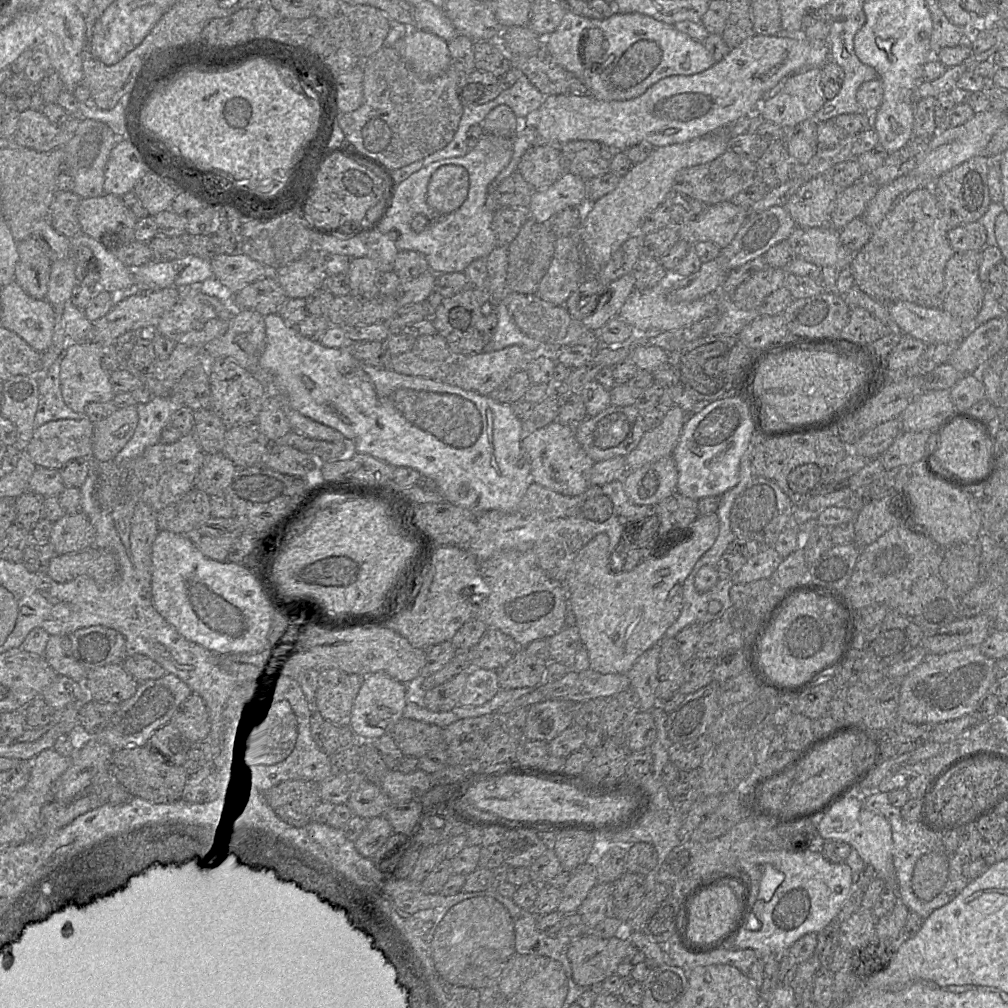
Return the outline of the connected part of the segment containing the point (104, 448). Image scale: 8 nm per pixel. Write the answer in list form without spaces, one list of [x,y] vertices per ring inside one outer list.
[[[137,405],[117,408],[94,423],[92,457],[99,463],[115,458],[133,436],[138,423]]]

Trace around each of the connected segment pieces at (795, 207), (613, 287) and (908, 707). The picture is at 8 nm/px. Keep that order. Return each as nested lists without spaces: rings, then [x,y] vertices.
[[[824,175],[807,181],[786,202],[784,207],[797,227],[816,228],[829,226],[839,189]]]
[[[631,273],[611,282],[606,294],[600,297],[595,311],[581,320],[584,326],[598,333],[609,319],[618,315],[634,289],[635,278]]]
[[[966,647],[945,654],[928,654],[901,681],[898,718],[910,723],[937,725],[949,720],[957,719],[978,709],[982,698],[996,687],[994,673],[995,661],[985,656],[979,647]]]

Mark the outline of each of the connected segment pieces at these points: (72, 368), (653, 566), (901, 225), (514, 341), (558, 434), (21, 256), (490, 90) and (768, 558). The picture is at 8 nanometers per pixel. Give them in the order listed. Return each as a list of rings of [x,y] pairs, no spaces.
[[[91,341],[69,342],[62,353],[61,393],[65,404],[77,413],[84,413],[86,405],[90,402],[109,402],[115,395],[108,379],[109,372],[101,365],[104,353],[102,345]]]
[[[717,513],[699,516],[689,527],[685,528],[678,535],[678,541],[669,550],[661,553],[659,556],[651,556],[644,559],[634,569],[629,572],[614,572],[609,568],[608,546],[609,538],[605,533],[596,535],[589,543],[587,543],[575,557],[572,567],[567,575],[565,587],[568,594],[568,608],[575,616],[575,626],[577,627],[583,647],[588,652],[590,669],[602,674],[627,674],[636,660],[648,649],[658,645],[664,638],[667,629],[677,620],[683,608],[683,585],[691,573],[696,562],[703,556],[714,544],[719,533],[719,519]]]
[[[932,187],[913,190],[895,204],[873,230],[868,243],[855,253],[850,264],[855,284],[867,295],[879,301],[908,301],[927,308],[942,308],[945,267],[955,253],[948,241],[947,233],[944,215]]]
[[[505,301],[498,303],[498,324],[493,335],[493,351],[519,345],[526,350],[538,350],[542,344],[525,335],[516,325]]]
[[[554,421],[545,427],[526,432],[522,439],[529,463],[531,482],[565,496],[577,496],[589,487],[588,471],[595,463],[582,449],[575,436],[575,425]]]
[[[33,236],[17,242],[17,251],[14,281],[31,297],[46,299],[52,260]]]
[[[479,69],[460,74],[460,102],[463,106],[479,106],[492,101],[504,90],[501,78]]]
[[[767,547],[754,557],[747,559],[739,573],[731,580],[733,580],[734,584],[738,584],[769,579],[782,559],[773,547]]]

